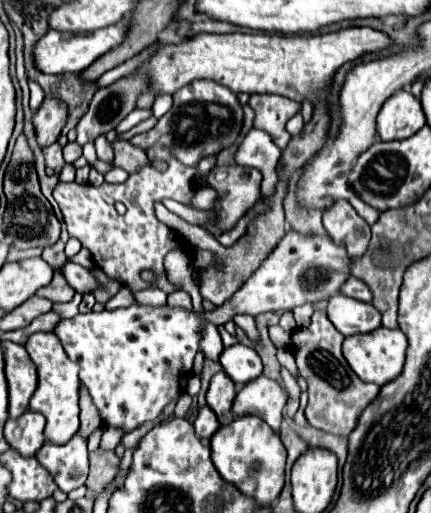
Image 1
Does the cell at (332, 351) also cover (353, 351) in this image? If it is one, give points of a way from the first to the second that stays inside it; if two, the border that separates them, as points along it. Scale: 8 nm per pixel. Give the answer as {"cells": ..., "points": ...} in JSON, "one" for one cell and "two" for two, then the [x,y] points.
{"cells":"two","points":[[345,337],[342,350],[350,368],[352,368],[360,380],[377,384],[380,387]]}

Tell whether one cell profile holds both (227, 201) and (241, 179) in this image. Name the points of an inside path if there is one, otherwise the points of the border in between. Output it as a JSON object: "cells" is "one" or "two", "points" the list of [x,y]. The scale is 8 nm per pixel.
{"cells":"one","points":[[238,190]]}

